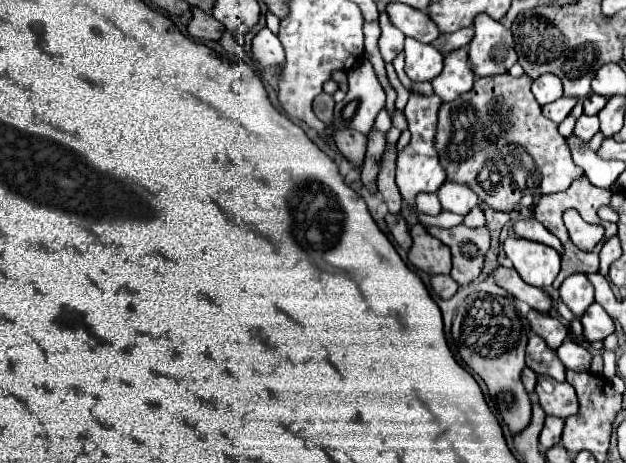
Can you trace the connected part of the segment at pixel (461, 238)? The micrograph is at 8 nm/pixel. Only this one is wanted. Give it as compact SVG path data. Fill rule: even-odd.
M464 224L454 228L428 228L452 250L452 272L450 276L458 286L470 284L482 272L484 254L490 248L488 228L466 228Z

